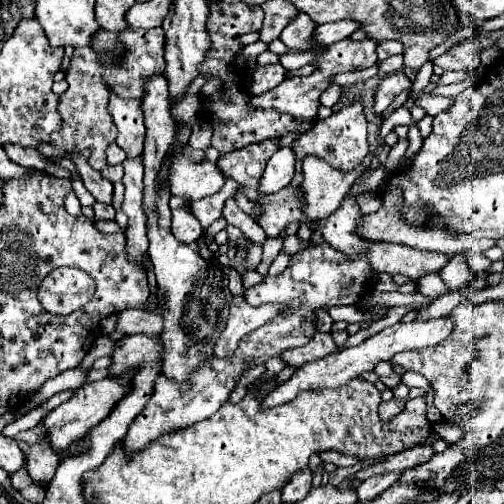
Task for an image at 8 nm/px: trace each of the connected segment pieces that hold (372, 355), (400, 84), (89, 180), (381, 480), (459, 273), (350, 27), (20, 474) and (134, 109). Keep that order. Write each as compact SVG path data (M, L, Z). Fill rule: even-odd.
M440 317L440 319L430 319L430 321L412 321L412 323L396 323L384 331L380 331L378 335L366 339L364 343L360 343L358 347L348 347L340 353L332 353L326 355L318 361L306 363L300 369L294 371L294 375L280 383L274 391L270 391L264 399L262 399L262 409L272 409L278 407L282 403L288 403L290 399L294 399L300 391L318 391L318 389L338 389L346 383L350 383L352 379L360 377L364 371L372 371L376 367L378 361L390 361L396 353L400 351L410 351L410 349L422 349L422 347L430 347L434 343L440 343L442 339L446 339L452 331L452 323L450 317Z
M402 71L382 79L378 85L378 91L376 91L376 103L374 103L376 113L382 113L392 103L392 97L408 91L410 87L412 87L412 81Z
M78 153L78 155L70 155L70 159L76 163L80 175L82 175L82 181L84 181L84 187L92 193L92 197L100 203L110 203L112 201L112 183L106 181L98 171L94 171L88 163L84 163L84 153Z
M386 473L386 475L374 477L374 479L362 481L362 485L356 489L358 501L370 501L370 499L374 499L376 495L380 495L380 491L384 491L386 487L390 487L392 483L396 483L398 477L400 477L398 473Z
M458 255L458 257L450 259L450 263L440 271L440 277L446 283L446 287L452 291L452 289L464 287L470 281L472 269L468 267L466 259L462 255Z
M336 21L336 23L324 23L324 25L316 25L314 29L314 41L316 43L326 43L332 45L336 41L346 39L350 33L354 33L358 29L358 23L354 21Z
M24 465L22 469L18 469L16 473L12 473L12 483L14 483L14 487L18 487L18 489L22 489L22 487L26 487L26 485L34 485L32 477L28 475L28 467L26 467L26 465Z
M110 93L108 113L118 127L116 143L128 153L128 157L142 155L144 117L140 109L140 99L120 99L116 93Z

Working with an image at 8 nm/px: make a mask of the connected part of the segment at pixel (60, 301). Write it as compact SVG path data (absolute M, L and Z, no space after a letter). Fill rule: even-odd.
M58 267L40 283L37 297L42 307L56 315L82 309L96 291L96 281L82 269Z

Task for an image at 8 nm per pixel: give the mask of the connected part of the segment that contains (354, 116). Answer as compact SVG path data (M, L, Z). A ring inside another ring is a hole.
M354 103L350 107L340 109L338 113L330 115L324 121L316 121L314 127L306 133L302 133L294 143L292 143L294 151L296 151L296 175L292 179L292 185L302 183L302 161L308 155L320 157L324 159L330 167L338 169L338 171L352 171L356 167L362 165L364 157L368 155L368 143L366 143L366 117L362 111L360 103Z

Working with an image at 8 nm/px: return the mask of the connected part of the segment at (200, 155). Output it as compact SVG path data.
M186 145L182 153L174 157L170 171L170 193L190 201L200 201L218 193L224 179L224 173L206 159L204 151L196 151Z

